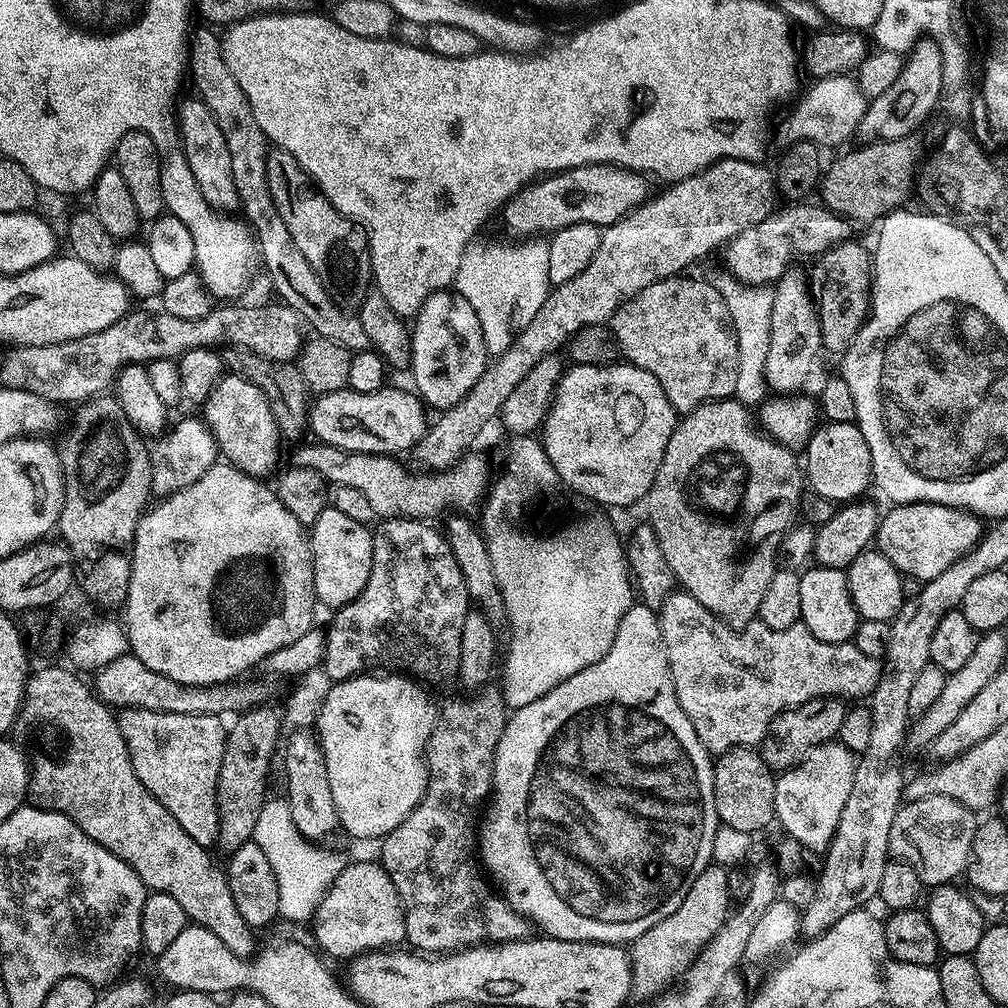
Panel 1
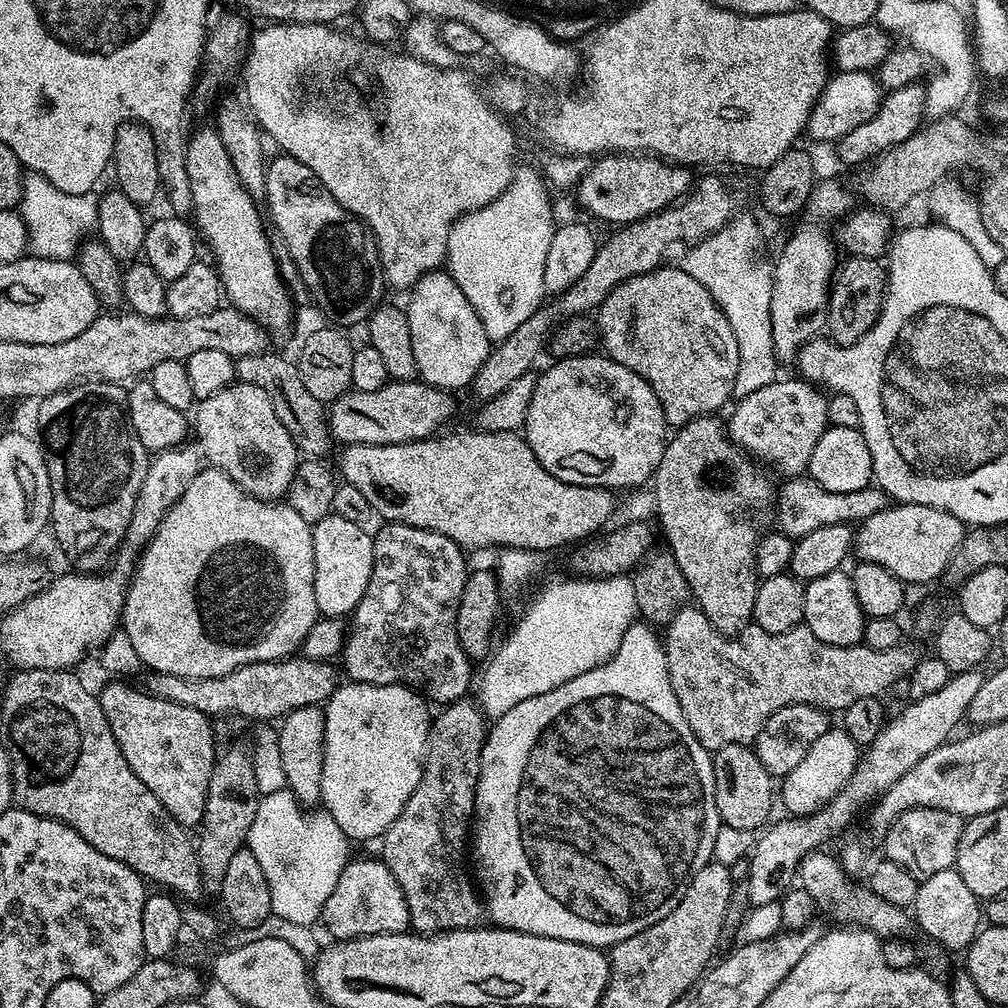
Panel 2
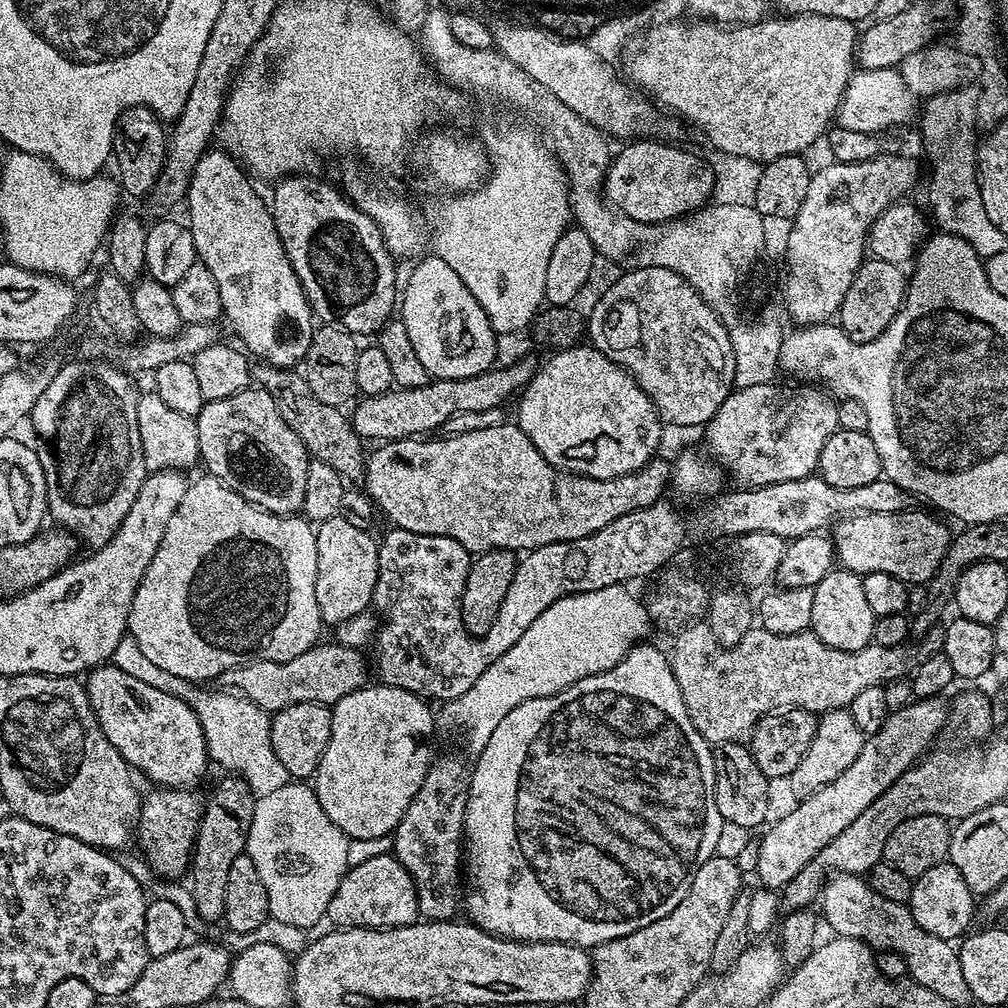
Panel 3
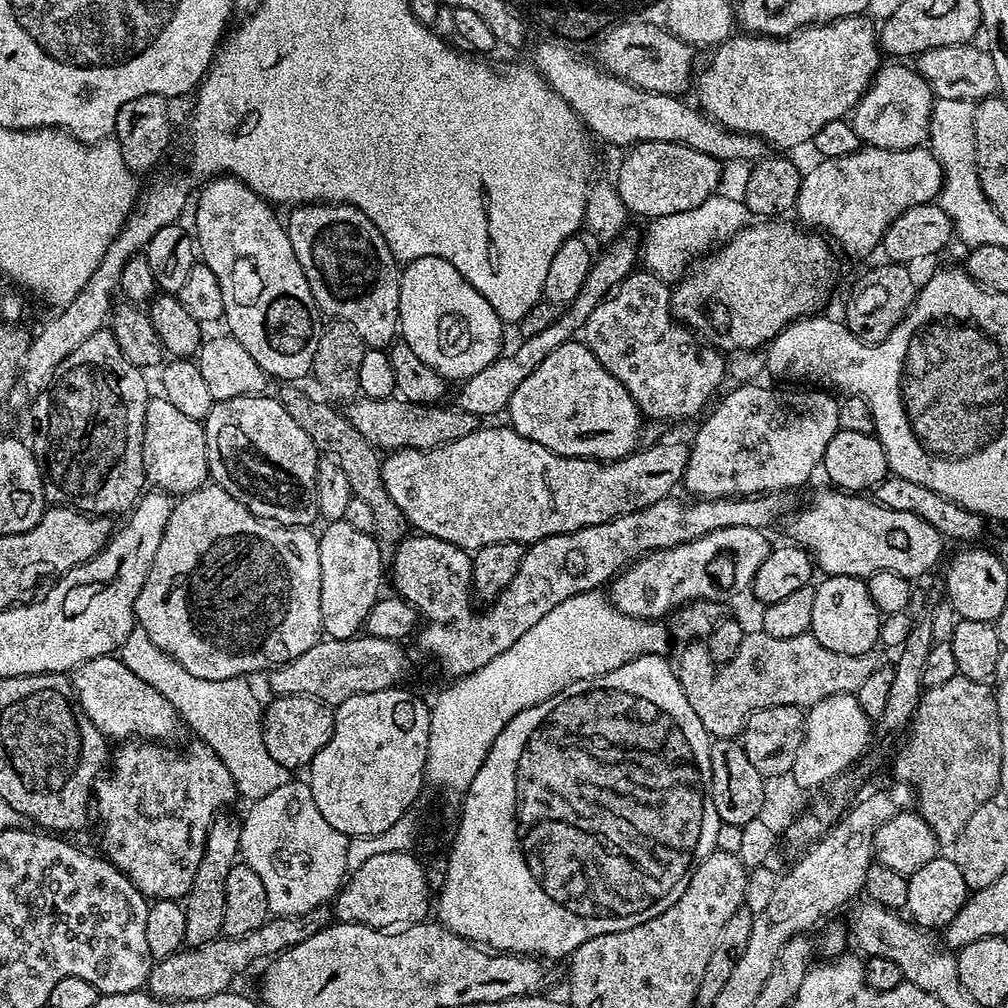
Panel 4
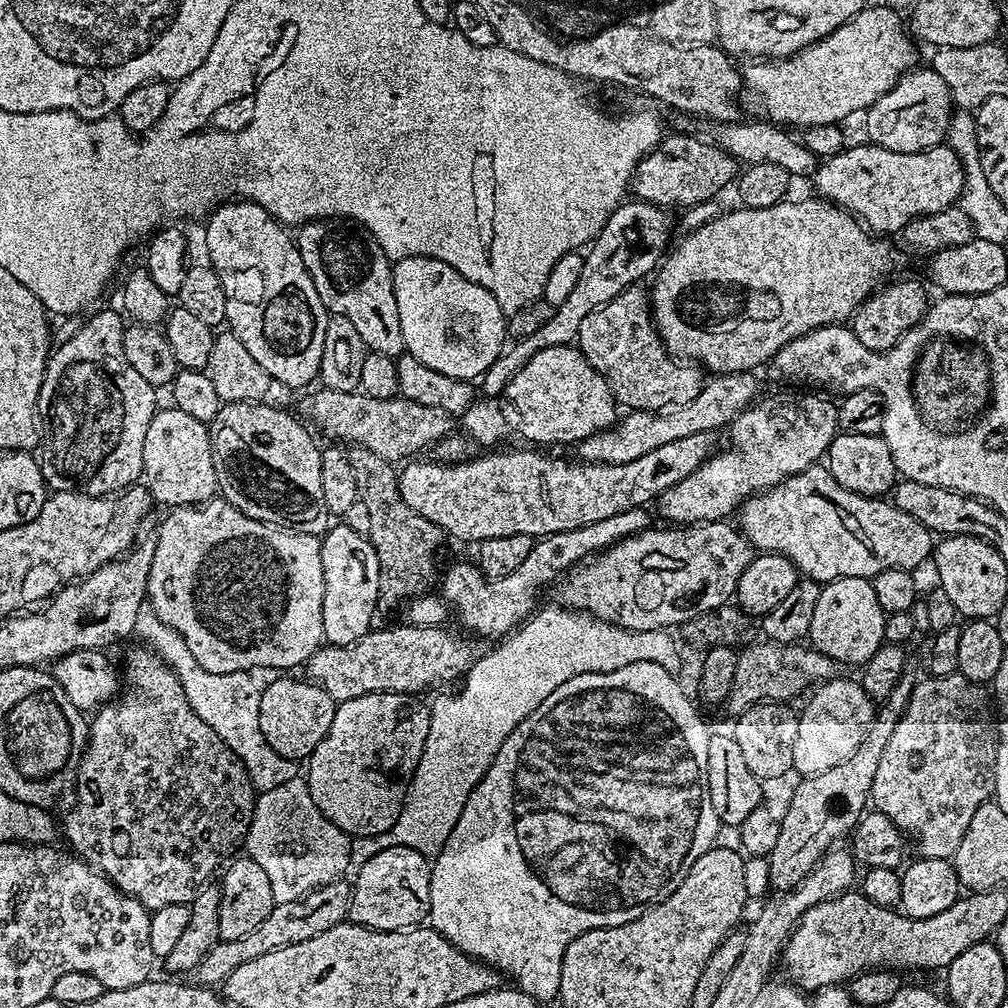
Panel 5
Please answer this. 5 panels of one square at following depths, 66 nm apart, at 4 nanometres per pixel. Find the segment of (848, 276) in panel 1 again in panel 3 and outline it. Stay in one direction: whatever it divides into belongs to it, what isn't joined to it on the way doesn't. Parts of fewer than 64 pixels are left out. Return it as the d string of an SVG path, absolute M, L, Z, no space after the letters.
M875 258L865 259L856 271L854 282L850 282L850 290L846 290L846 298L842 298L842 306L838 313L838 327L848 335L855 344L865 344L899 314L900 307L904 305L904 293L906 291L906 272L899 264L891 264Z

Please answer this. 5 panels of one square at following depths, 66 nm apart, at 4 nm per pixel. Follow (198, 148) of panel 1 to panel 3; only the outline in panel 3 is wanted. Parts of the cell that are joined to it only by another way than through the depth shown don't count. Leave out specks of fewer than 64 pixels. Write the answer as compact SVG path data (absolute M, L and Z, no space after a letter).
M208 150L204 153L194 167L186 195L186 223L192 231L199 263L204 264L210 274L214 274L214 282L218 282L218 292L222 294L223 315L226 320L228 316L229 322L240 335L239 343L253 357L256 355L257 361L295 369L303 361L306 350L310 350L314 331L312 307L298 274L294 274L294 266L286 254L282 238L278 238L271 207L265 197L263 200L252 189L253 181L249 173L227 151L219 151Z

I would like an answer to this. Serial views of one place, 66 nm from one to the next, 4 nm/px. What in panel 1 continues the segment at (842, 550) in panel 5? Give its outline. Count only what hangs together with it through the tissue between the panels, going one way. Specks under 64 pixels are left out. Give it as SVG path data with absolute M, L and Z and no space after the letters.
M898 504L892 507L889 507L889 512L886 511L880 517L880 524L876 528L876 538L874 541L875 547L879 552L882 553L886 558L890 558L890 562L897 568L900 573L905 577L912 577L916 580L929 581L934 578L938 578L938 574L942 574L942 570L946 570L946 566L950 566L954 562L958 562L958 558L962 558L968 552L971 552L977 544L980 543L980 538L982 535L982 524L981 517L977 516L975 512L967 511L963 508L951 508L945 504Z

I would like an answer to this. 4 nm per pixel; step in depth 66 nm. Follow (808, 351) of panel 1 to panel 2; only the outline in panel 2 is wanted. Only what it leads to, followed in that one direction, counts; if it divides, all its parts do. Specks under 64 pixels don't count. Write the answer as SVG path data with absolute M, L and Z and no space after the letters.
M828 180L825 184L824 181L817 183L812 190L812 196L808 199L806 209L806 217L808 216L808 220L812 224L802 225L785 242L780 257L774 260L774 294L770 301L770 324L773 326L774 354L777 361L795 361L804 345L812 343L825 331L828 323L828 293L834 283L834 273L838 268L838 260L836 264L836 250L838 252L838 248L833 237L831 235L828 237L826 233L820 232L820 228L816 224L833 223L832 225L835 225L837 222L843 221L853 211L853 208L851 194L838 181Z

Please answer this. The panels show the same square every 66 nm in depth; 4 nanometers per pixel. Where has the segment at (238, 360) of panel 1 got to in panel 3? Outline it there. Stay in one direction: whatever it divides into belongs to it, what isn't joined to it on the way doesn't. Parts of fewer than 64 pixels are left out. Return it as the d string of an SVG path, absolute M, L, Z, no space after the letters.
M260 362L253 367L252 378L259 387L266 390L266 394L270 394L270 398L274 398L274 406L278 406L282 422L286 422L286 426L290 426L290 430L302 438L302 446L306 446L311 459L326 462L326 466L334 466L334 470L338 470L345 481L363 481L366 444L352 428L351 419L341 409L326 406L326 402L318 399L299 371Z

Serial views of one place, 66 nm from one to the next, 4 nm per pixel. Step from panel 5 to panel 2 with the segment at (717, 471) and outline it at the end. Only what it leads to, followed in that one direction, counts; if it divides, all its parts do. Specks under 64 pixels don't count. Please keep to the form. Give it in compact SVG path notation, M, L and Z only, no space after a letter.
M777 378L772 384L737 399L732 417L726 420L728 435L736 445L761 465L773 464L788 478L799 477L807 469L818 438L830 427L828 396L815 383L795 379Z

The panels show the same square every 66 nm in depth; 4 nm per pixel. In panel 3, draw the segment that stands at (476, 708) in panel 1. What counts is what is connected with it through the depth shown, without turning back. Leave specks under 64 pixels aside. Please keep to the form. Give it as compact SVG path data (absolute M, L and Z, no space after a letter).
M440 756L428 765L428 773L406 814L398 822L394 833L394 855L410 874L416 887L416 901L420 916L425 921L451 920L462 908L462 849L464 846L464 819L470 783L470 764L460 756Z

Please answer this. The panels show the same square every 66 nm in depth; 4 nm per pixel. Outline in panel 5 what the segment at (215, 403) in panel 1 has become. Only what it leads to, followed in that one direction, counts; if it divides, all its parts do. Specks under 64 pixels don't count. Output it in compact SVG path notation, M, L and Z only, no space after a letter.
M268 402L254 404L221 403L218 414L210 421L208 433L212 443L216 487L223 499L230 501L242 514L263 524L274 524L323 537L330 527L330 513L326 498L322 498L321 445L316 445L313 433L303 428L294 417L280 408L271 408Z

